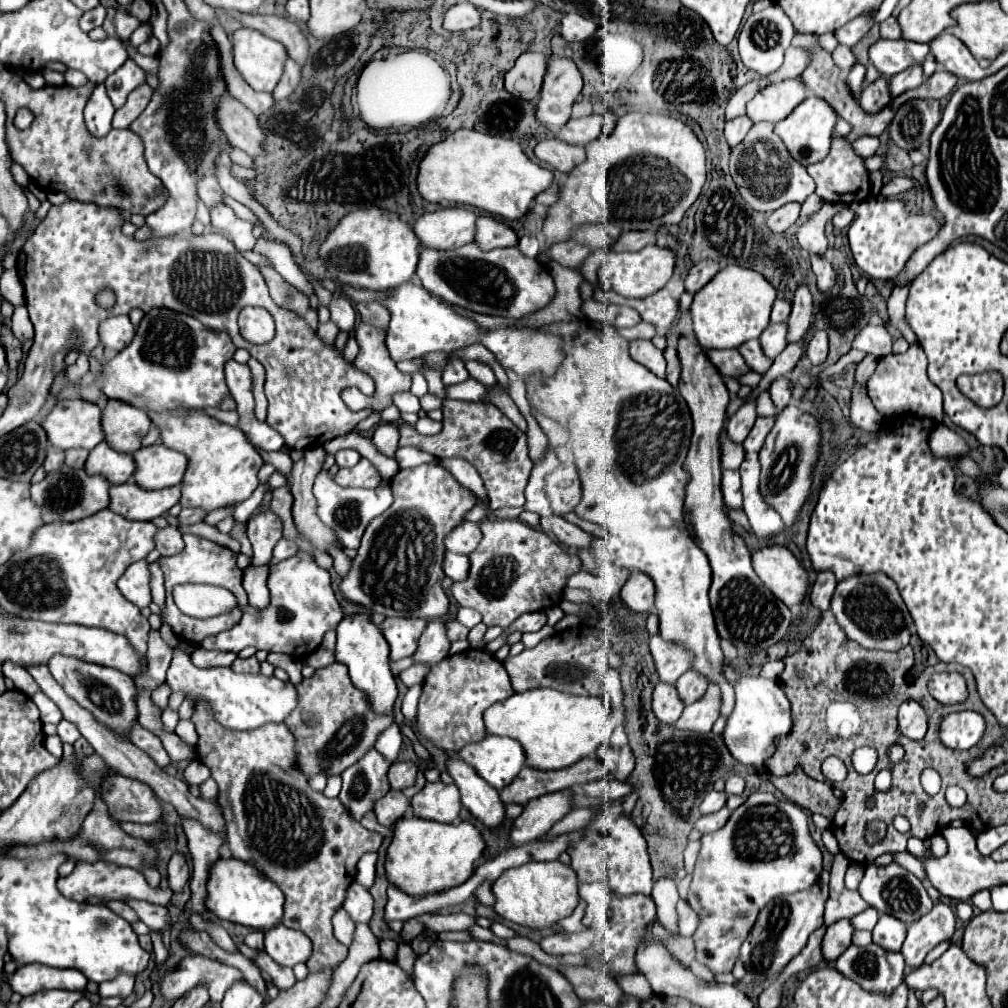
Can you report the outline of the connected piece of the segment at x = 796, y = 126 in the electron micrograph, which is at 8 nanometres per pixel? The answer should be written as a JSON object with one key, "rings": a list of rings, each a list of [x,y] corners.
{"rings":[[[807,97],[803,103],[797,105],[795,111],[791,111],[791,115],[787,115],[783,121],[779,121],[775,125],[775,133],[779,133],[779,137],[783,137],[791,157],[795,157],[801,165],[811,165],[815,161],[821,161],[831,147],[831,135],[837,123],[837,113],[835,109],[823,101],[821,97]]]}

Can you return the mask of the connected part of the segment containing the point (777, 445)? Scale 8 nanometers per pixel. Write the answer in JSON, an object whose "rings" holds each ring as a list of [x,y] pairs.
{"rings":[[[787,405],[783,413],[777,415],[771,433],[759,453],[761,461],[761,483],[759,493],[763,501],[773,507],[785,525],[793,525],[801,505],[805,503],[811,487],[811,467],[819,453],[819,423],[795,405]]]}

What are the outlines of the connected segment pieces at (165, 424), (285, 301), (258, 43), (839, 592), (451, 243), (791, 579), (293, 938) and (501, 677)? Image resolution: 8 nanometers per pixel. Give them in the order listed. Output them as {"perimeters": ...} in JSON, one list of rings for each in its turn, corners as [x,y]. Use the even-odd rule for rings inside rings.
{"perimeters":[[[[171,411],[171,413],[149,413],[151,419],[155,421],[155,425],[159,425],[165,433],[163,433],[163,445],[175,451],[181,451],[189,457],[189,469],[183,477],[183,489],[181,489],[181,501],[179,505],[183,507],[201,507],[203,511],[211,513],[215,509],[225,509],[225,507],[235,507],[239,503],[243,503],[247,497],[251,497],[251,493],[257,489],[259,479],[257,473],[263,467],[263,459],[257,453],[257,449],[247,441],[247,437],[243,437],[243,433],[239,433],[239,427],[227,425],[217,421],[215,417],[205,415],[203,411]]],[[[259,265],[259,271],[261,271],[261,275],[263,275],[263,279],[269,287],[269,293],[273,297],[273,301],[279,307],[297,311],[309,325],[317,327],[317,311],[309,305],[309,297],[305,293],[301,293],[297,287],[283,281],[283,277],[273,267]]],[[[241,27],[233,33],[233,53],[235,67],[255,91],[271,93],[277,87],[287,61],[283,43],[255,29]]],[[[883,573],[851,577],[839,581],[831,599],[831,613],[835,615],[847,637],[865,649],[875,651],[899,651],[909,643],[913,619],[901,599],[901,593],[889,577]]],[[[449,207],[421,215],[413,231],[421,245],[435,249],[457,249],[475,239],[477,213],[469,207]]],[[[765,545],[753,551],[753,569],[759,579],[787,607],[797,607],[807,589],[807,573],[783,545]]],[[[279,925],[265,933],[265,951],[275,963],[283,967],[295,967],[311,957],[313,943],[303,931]]],[[[473,649],[473,653],[451,655],[435,665],[435,669],[431,669],[423,681],[417,727],[437,747],[459,751],[465,745],[483,741],[487,737],[483,721],[485,709],[497,701],[511,697],[513,693],[515,691],[503,663],[499,663],[491,653],[483,649]]]]}

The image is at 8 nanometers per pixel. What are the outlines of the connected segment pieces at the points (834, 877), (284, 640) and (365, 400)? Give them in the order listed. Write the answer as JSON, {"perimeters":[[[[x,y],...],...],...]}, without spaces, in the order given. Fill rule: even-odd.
{"perimeters":[[[[842,852],[834,856],[829,881],[829,899],[825,903],[825,923],[831,925],[839,919],[849,919],[869,905],[859,897],[857,891],[849,891],[843,885],[843,875],[847,871],[850,859]]],[[[299,551],[295,557],[281,561],[269,569],[269,591],[271,603],[263,609],[263,613],[251,605],[243,607],[241,621],[223,633],[205,637],[201,641],[203,649],[213,651],[233,651],[239,653],[245,647],[289,653],[295,659],[305,661],[319,645],[323,635],[329,629],[335,629],[343,619],[343,611],[335,601],[335,591],[331,587],[329,571],[321,569],[311,555]]],[[[359,321],[359,323],[355,325],[355,339],[357,339],[357,343],[359,343],[359,355],[357,355],[357,359],[355,359],[355,365],[357,365],[359,369],[363,369],[365,373],[369,373],[369,375],[375,379],[376,390],[373,396],[368,397],[356,394],[356,388],[354,387],[344,389],[341,393],[341,398],[352,411],[369,408],[381,413],[383,409],[387,409],[387,407],[393,405],[393,395],[395,395],[395,393],[409,391],[409,389],[411,389],[411,375],[401,373],[401,371],[397,369],[395,361],[393,361],[391,355],[389,355],[385,337],[387,337],[387,329],[369,325],[369,323],[365,323],[365,321]]]]}

